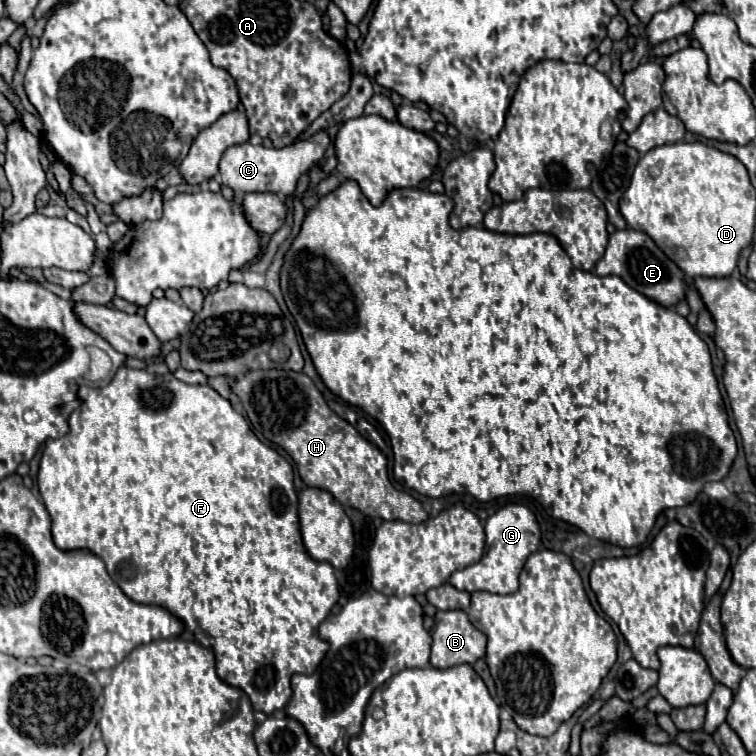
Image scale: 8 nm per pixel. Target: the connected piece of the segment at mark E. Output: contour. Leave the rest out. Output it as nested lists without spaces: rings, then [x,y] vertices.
[[[631,228],[617,230],[615,234],[609,236],[607,250],[605,250],[603,258],[597,262],[595,272],[599,276],[615,274],[615,276],[623,278],[633,290],[637,290],[643,296],[659,302],[661,306],[671,306],[671,308],[681,298],[685,298],[685,286],[693,284],[693,280],[687,278],[677,268],[677,264],[671,258],[667,258],[663,254],[663,250],[645,232],[637,232],[637,230],[631,230]]]

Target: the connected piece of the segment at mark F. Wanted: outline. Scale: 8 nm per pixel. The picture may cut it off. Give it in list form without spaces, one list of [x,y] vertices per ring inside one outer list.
[[[121,366],[109,386],[89,388],[79,386],[77,390],[79,406],[69,414],[69,434],[59,440],[47,440],[41,466],[39,466],[39,492],[43,504],[53,520],[53,542],[61,550],[89,550],[99,556],[113,582],[139,604],[163,606],[175,614],[187,630],[195,634],[199,644],[213,648],[217,656],[217,674],[229,686],[243,690],[253,708],[265,714],[281,710],[291,698],[291,676],[293,674],[313,674],[317,664],[327,652],[327,642],[319,638],[319,624],[329,614],[331,606],[339,600],[337,578],[329,562],[313,560],[301,540],[299,518],[297,518],[297,492],[293,488],[291,464],[277,454],[273,448],[265,446],[249,428],[247,420],[235,412],[229,400],[225,400],[211,386],[193,386],[177,380],[171,372],[165,376],[149,374],[147,370],[135,370]]]

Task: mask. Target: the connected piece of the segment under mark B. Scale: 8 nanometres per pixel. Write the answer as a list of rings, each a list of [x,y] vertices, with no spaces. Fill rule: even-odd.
[[[463,610],[437,612],[433,626],[431,666],[451,668],[457,664],[475,664],[485,658],[487,636],[477,630]]]

